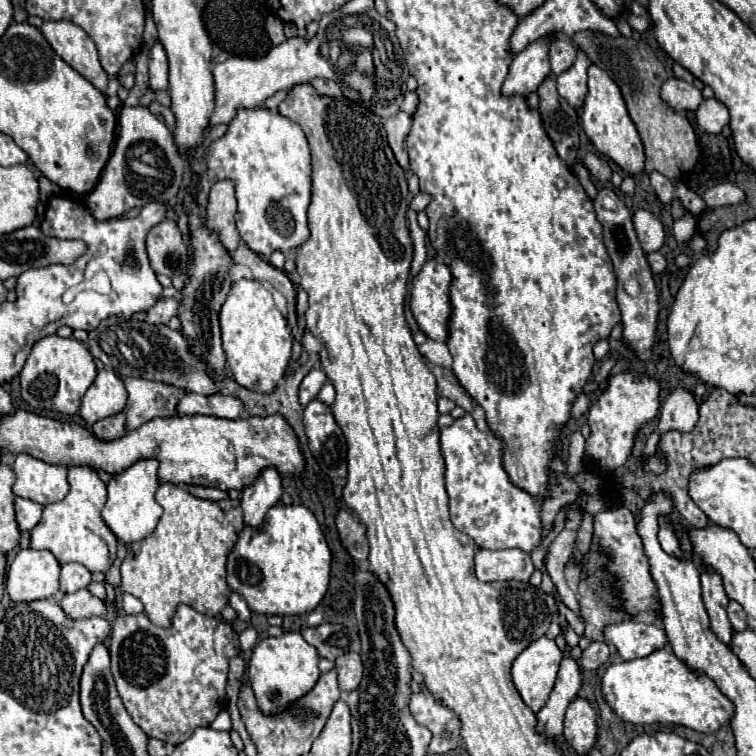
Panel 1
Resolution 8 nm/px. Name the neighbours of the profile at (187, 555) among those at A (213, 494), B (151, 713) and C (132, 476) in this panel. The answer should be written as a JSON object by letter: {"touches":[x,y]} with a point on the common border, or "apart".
{"A":{"touches":[198,497]},"B":{"touches":[175,612]},"C":{"touches":[158,519]}}

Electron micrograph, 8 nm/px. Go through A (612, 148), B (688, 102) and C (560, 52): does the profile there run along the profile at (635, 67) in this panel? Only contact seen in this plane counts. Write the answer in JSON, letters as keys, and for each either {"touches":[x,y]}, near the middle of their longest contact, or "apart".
{"A":{"touches":[627,110]},"B":{"touches":[666,101]},"C":{"touches":[574,44]}}

